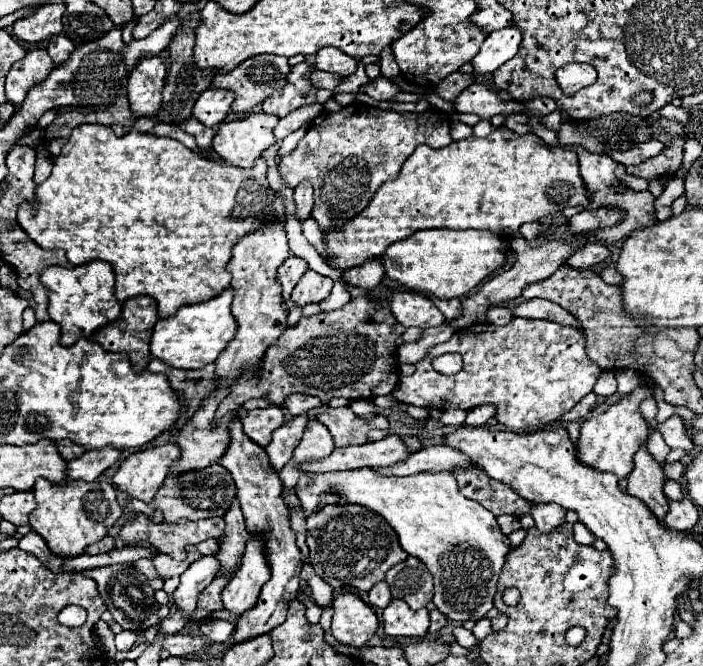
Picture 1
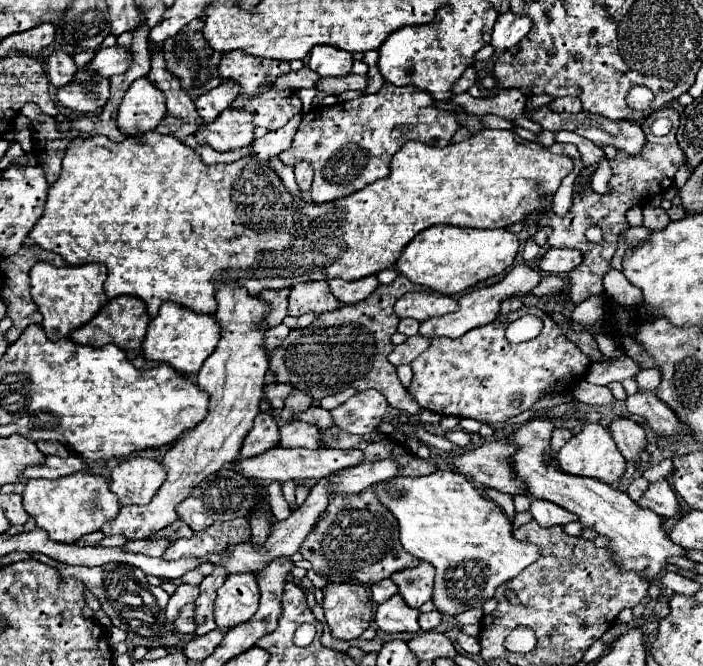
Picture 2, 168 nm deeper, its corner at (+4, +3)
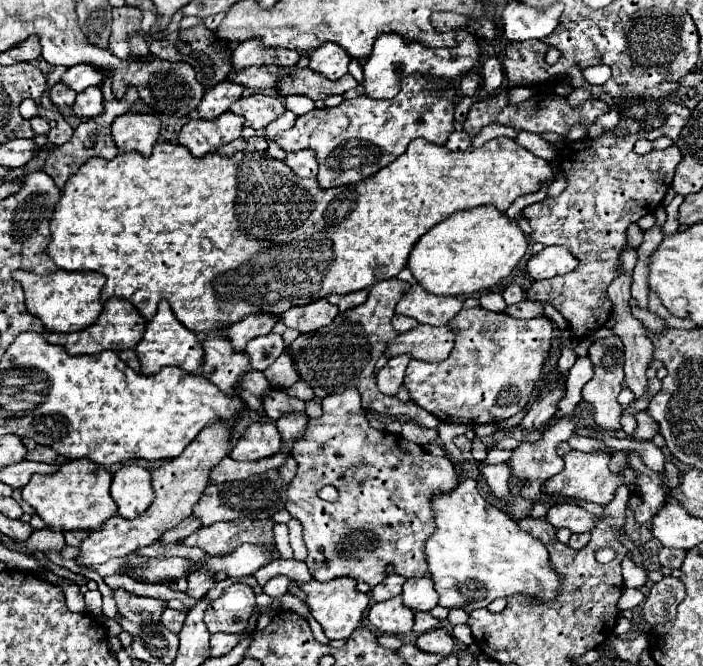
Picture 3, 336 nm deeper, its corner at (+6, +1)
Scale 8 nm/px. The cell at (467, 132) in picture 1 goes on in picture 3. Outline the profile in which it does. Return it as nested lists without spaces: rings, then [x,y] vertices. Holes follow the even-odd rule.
[[[455,130],[455,132],[449,136],[449,140],[447,140],[445,146],[447,146],[449,150],[465,150],[465,148],[471,146],[471,138],[469,138],[467,132],[463,132],[463,130]]]

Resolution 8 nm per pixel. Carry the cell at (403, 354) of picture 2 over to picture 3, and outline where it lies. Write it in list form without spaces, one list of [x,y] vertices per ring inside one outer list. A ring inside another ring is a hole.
[[[395,356],[379,370],[377,386],[385,396],[397,396],[397,392],[403,384],[407,364],[409,364],[409,356]]]

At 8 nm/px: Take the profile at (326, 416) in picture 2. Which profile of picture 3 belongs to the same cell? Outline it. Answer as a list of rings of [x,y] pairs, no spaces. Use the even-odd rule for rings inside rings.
[[[269,390],[269,396],[265,396],[265,414],[269,418],[281,418],[287,412],[305,412],[305,402],[291,398],[285,390]]]

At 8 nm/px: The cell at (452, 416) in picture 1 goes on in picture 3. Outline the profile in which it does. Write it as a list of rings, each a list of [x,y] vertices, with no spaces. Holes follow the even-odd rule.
[[[405,422],[400,435],[405,436],[407,440],[425,446],[425,444],[429,444],[429,442],[433,442],[437,438],[437,429],[427,429],[413,422]]]

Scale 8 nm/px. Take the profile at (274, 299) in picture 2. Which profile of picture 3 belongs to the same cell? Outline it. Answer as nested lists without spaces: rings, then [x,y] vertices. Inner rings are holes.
[[[251,314],[251,316],[245,316],[241,322],[225,328],[225,338],[233,344],[233,350],[243,350],[249,340],[269,334],[275,322],[277,322],[275,316]]]

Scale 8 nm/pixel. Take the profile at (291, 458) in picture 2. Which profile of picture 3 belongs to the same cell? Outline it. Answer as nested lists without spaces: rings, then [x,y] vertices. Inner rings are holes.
[[[275,454],[263,460],[255,462],[237,462],[231,460],[229,456],[223,458],[209,474],[209,484],[225,484],[225,482],[235,482],[235,480],[245,480],[247,476],[253,474],[263,474],[273,468],[281,468],[281,464],[287,460],[287,454]]]

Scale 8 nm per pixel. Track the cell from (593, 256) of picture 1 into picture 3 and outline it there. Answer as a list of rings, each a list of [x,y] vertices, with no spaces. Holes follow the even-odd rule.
[[[547,246],[539,254],[531,256],[531,260],[527,262],[527,274],[533,280],[545,280],[545,278],[563,276],[575,270],[577,264],[579,264],[577,258],[569,250],[561,246]]]

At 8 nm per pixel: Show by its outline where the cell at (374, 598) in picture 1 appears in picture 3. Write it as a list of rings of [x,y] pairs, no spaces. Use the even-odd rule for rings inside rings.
[[[387,576],[381,584],[377,584],[377,586],[373,588],[373,592],[371,592],[373,600],[375,600],[375,602],[383,602],[383,600],[389,600],[389,598],[401,594],[403,582],[405,582],[403,576]]]

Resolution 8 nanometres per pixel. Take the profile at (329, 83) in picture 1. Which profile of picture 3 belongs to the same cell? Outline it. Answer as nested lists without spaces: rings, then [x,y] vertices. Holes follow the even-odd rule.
[[[251,66],[251,68],[245,68],[241,72],[237,70],[231,70],[227,80],[231,82],[237,82],[245,88],[273,88],[277,84],[277,74],[279,74],[279,68],[277,66]]]

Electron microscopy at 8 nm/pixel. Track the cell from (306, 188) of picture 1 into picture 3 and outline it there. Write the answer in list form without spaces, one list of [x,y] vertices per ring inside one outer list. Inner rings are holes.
[[[299,150],[299,152],[289,152],[285,156],[285,164],[301,178],[307,176],[317,176],[317,158],[313,150]]]

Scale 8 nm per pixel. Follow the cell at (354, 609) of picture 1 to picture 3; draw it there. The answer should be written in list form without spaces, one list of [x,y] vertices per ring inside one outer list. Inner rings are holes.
[[[343,576],[337,580],[329,580],[329,582],[317,582],[311,580],[307,584],[301,586],[301,590],[307,594],[305,604],[311,610],[311,616],[321,624],[325,636],[329,640],[347,640],[351,636],[351,632],[361,624],[363,612],[369,604],[369,596],[357,590],[357,580]]]

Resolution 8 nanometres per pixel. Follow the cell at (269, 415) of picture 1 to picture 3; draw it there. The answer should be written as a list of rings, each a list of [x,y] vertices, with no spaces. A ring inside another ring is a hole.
[[[251,424],[229,454],[233,460],[261,460],[281,450],[281,434],[275,424]]]

